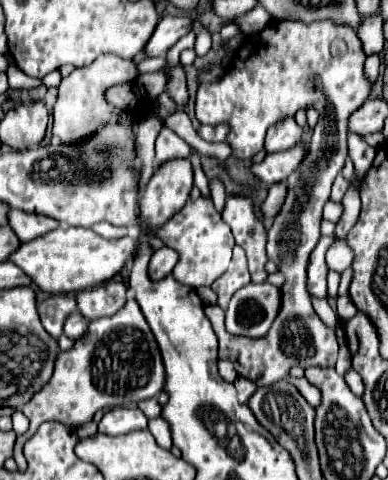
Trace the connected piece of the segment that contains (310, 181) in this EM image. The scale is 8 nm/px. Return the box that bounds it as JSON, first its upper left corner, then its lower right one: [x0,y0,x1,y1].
[195,20,371,388]

